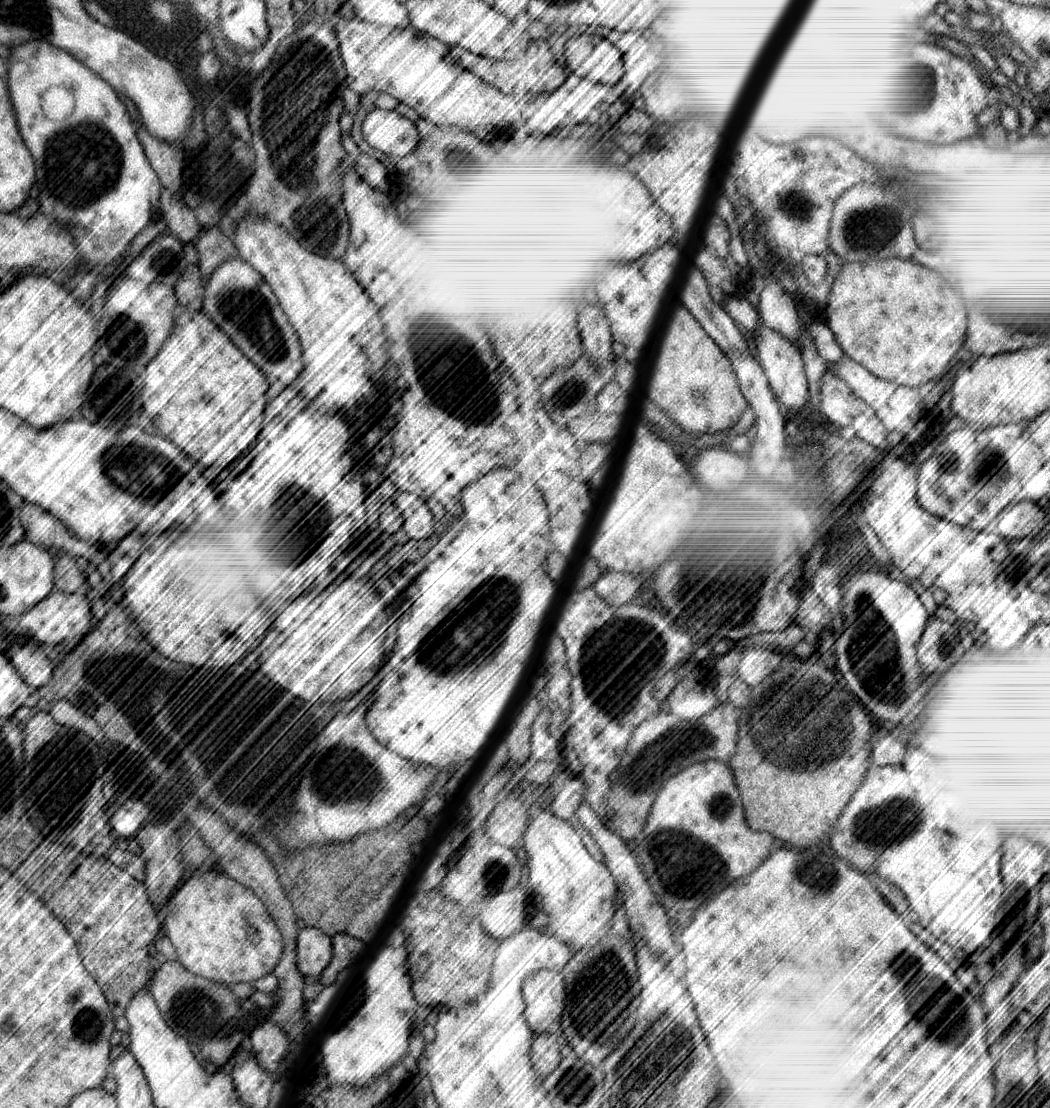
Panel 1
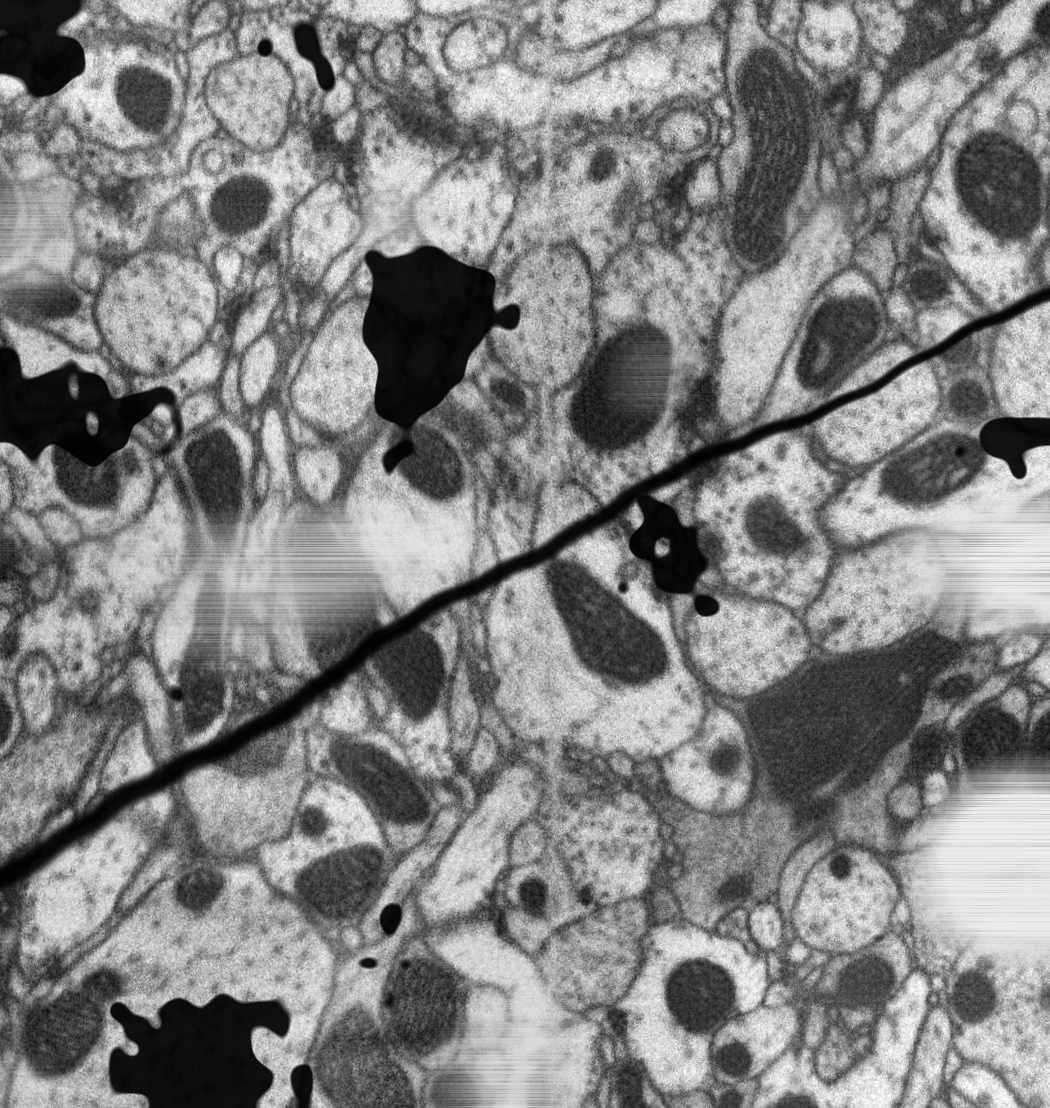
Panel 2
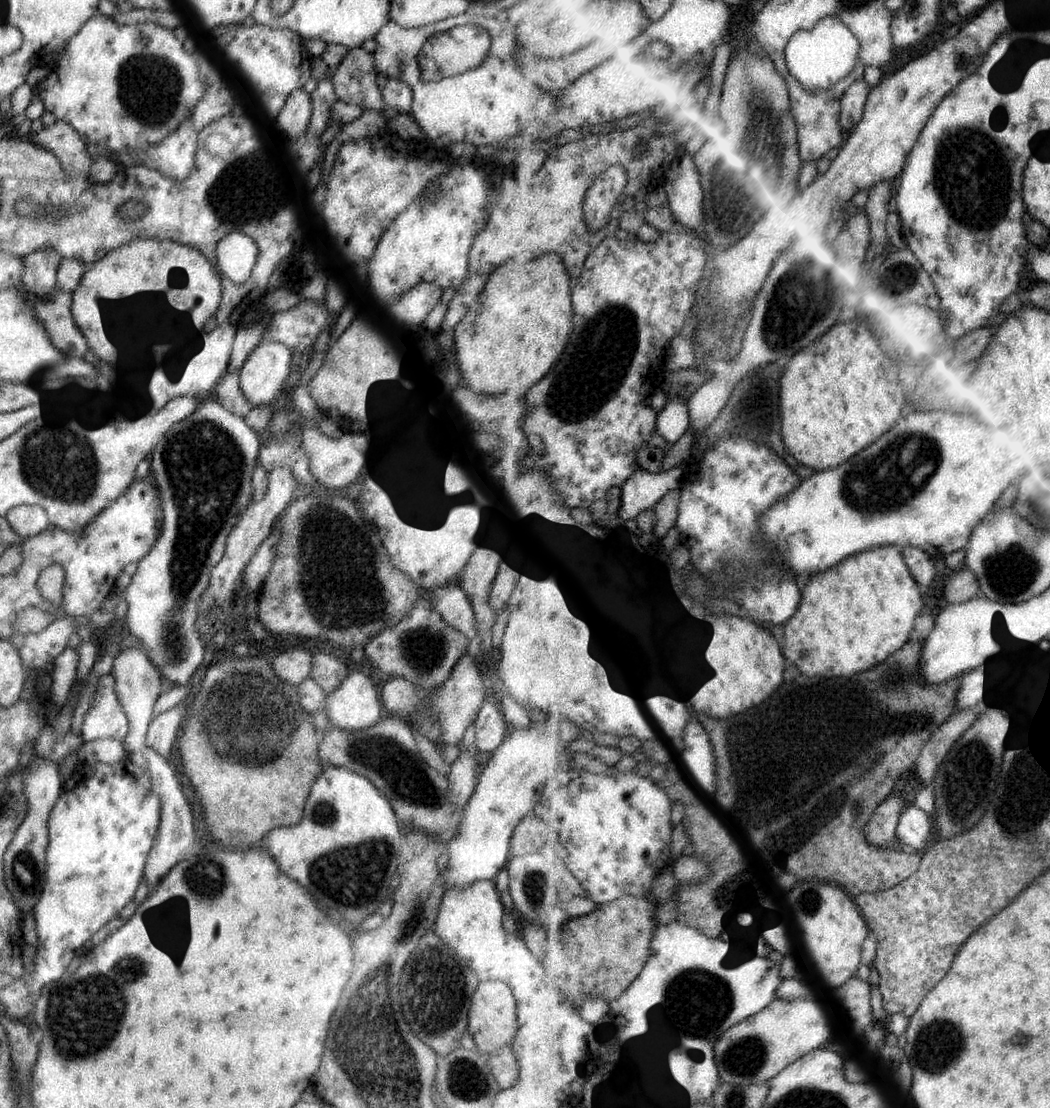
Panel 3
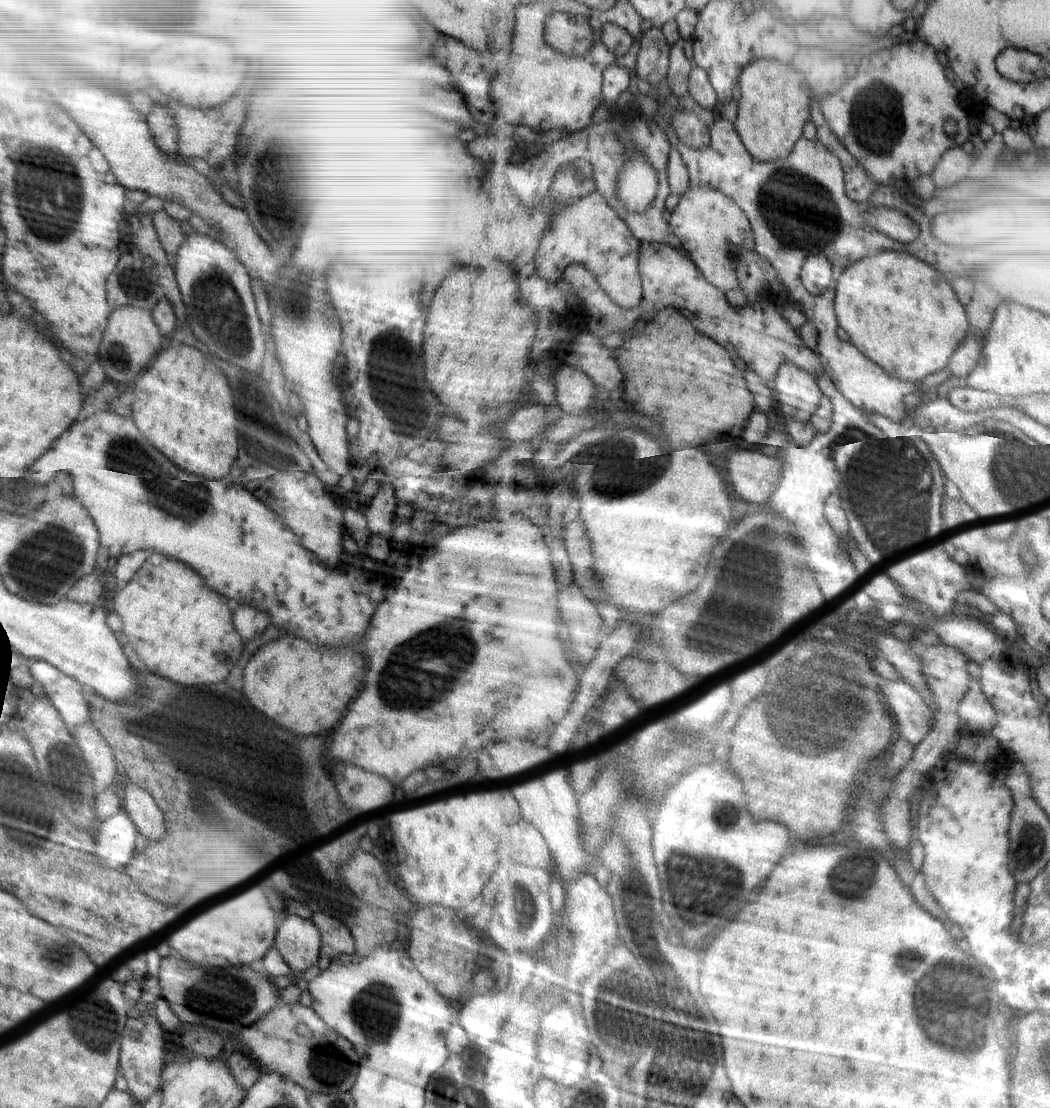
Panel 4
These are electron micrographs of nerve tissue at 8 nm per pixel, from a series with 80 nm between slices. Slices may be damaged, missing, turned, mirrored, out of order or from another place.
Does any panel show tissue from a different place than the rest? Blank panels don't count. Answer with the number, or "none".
none

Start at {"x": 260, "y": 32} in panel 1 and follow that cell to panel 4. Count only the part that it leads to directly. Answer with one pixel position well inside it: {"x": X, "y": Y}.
{"x": 198, "y": 71}

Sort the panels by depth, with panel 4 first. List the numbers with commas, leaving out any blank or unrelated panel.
4, 3, 2, 1

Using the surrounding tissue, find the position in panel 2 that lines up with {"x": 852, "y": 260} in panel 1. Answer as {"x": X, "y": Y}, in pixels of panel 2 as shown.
{"x": 195, "y": 255}

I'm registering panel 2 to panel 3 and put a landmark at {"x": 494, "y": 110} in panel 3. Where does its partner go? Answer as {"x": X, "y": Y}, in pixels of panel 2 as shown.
{"x": 516, "y": 104}

